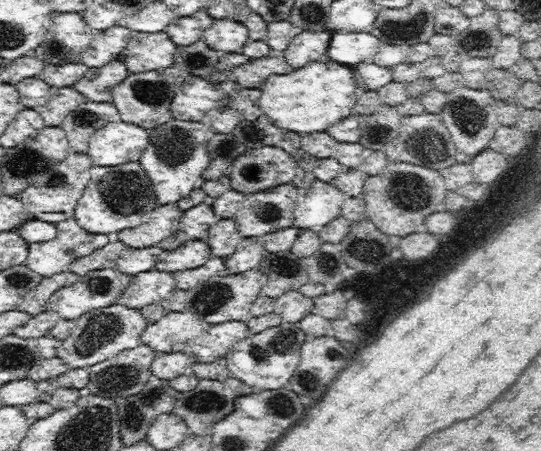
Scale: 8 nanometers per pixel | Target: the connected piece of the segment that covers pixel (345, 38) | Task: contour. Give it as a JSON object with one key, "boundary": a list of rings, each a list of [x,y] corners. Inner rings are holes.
{"boundary":[[[332,31],[328,46],[329,59],[346,65],[370,62],[381,48],[381,41],[371,32]]]}

